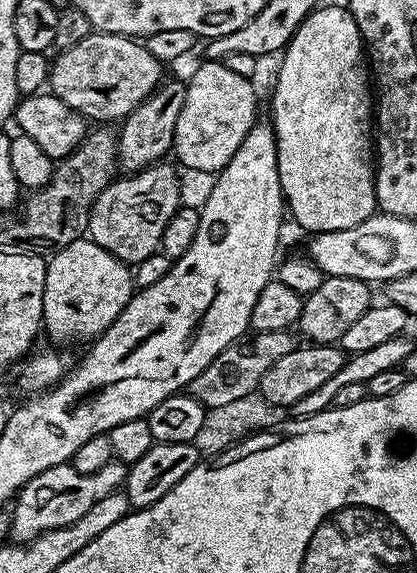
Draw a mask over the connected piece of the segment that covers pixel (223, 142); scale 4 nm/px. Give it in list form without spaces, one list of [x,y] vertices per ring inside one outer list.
[[[205,61],[202,64],[202,67],[195,68],[193,76],[187,79],[183,109],[179,113],[179,121],[175,121],[172,154],[177,155],[176,162],[182,168],[185,166],[193,171],[216,173],[225,168],[227,161],[231,161],[231,157],[235,157],[235,149],[243,145],[243,137],[247,137],[254,123],[258,122],[257,91],[253,88],[255,85],[253,79],[227,69],[223,61]]]

